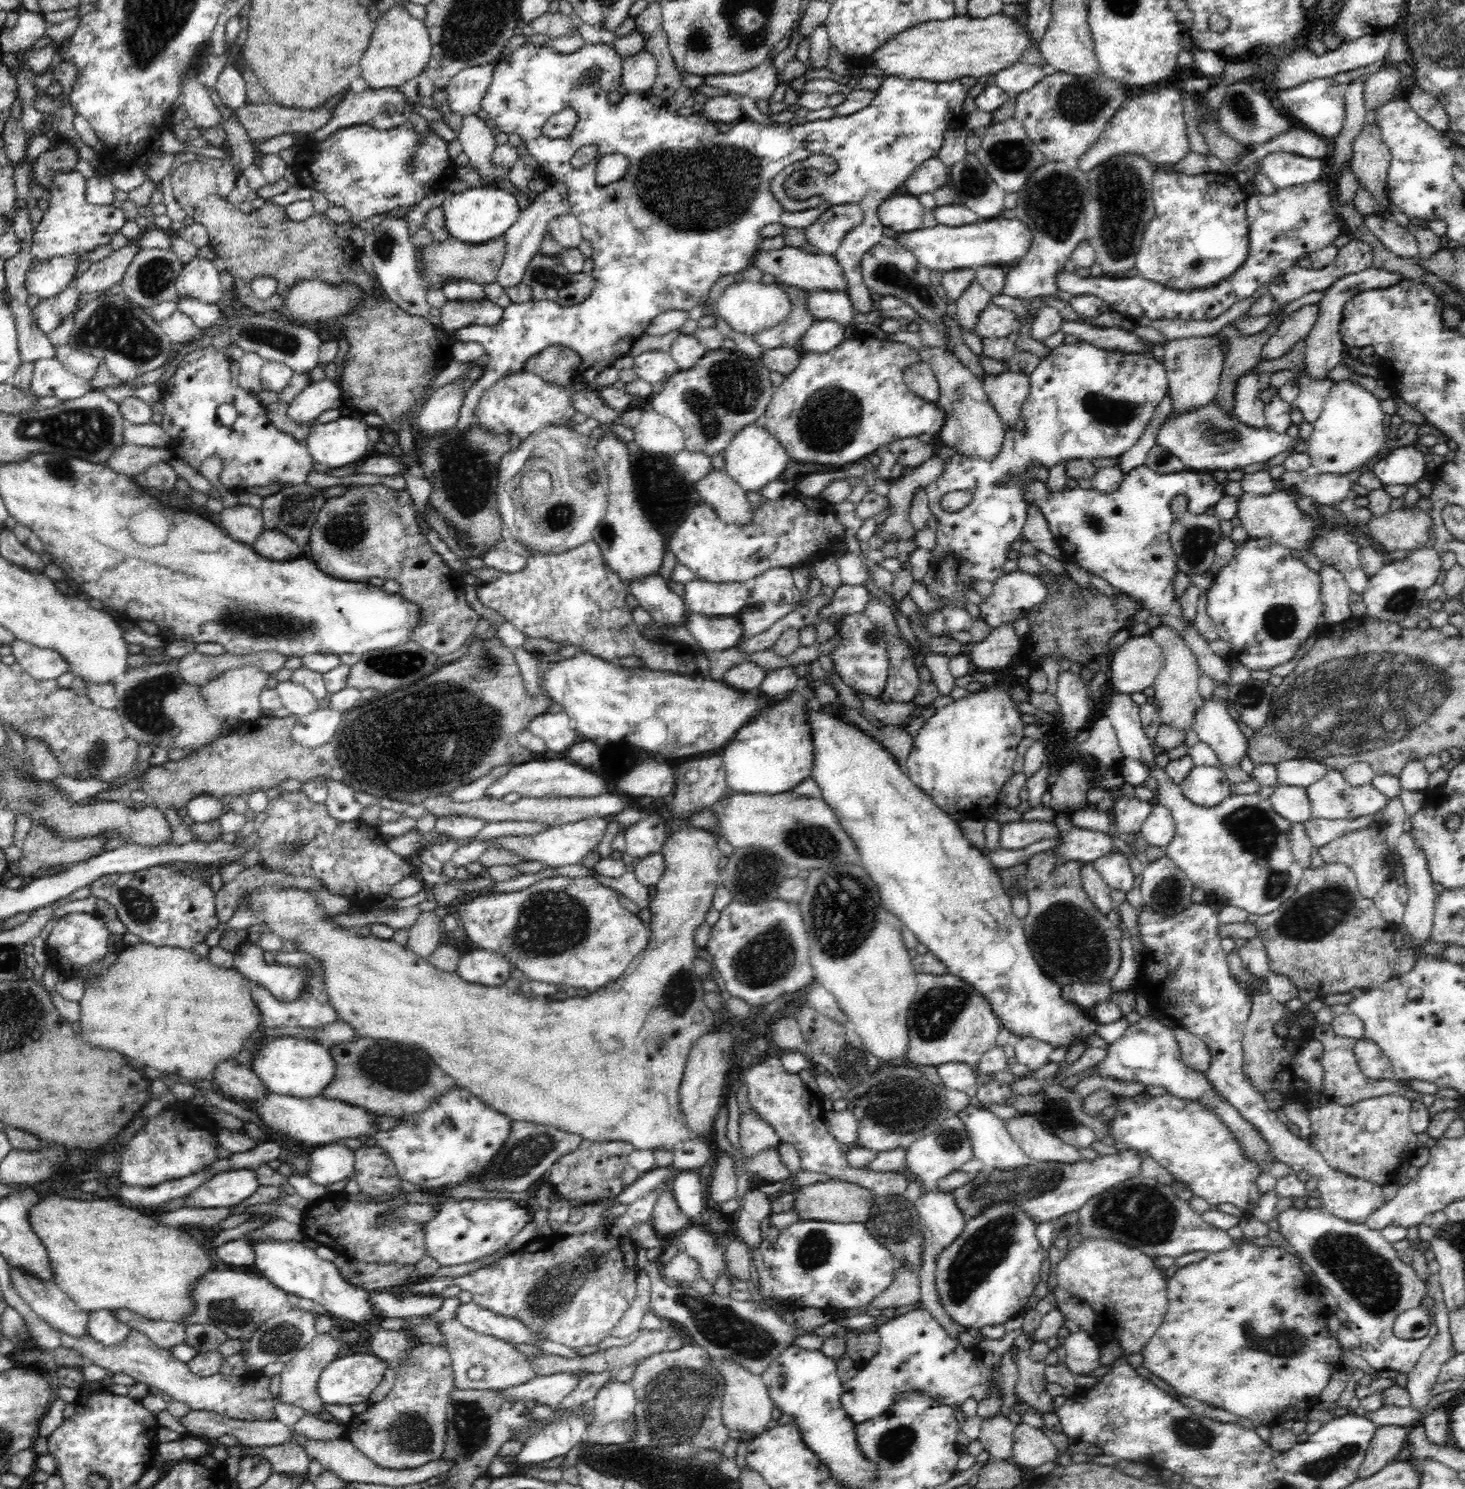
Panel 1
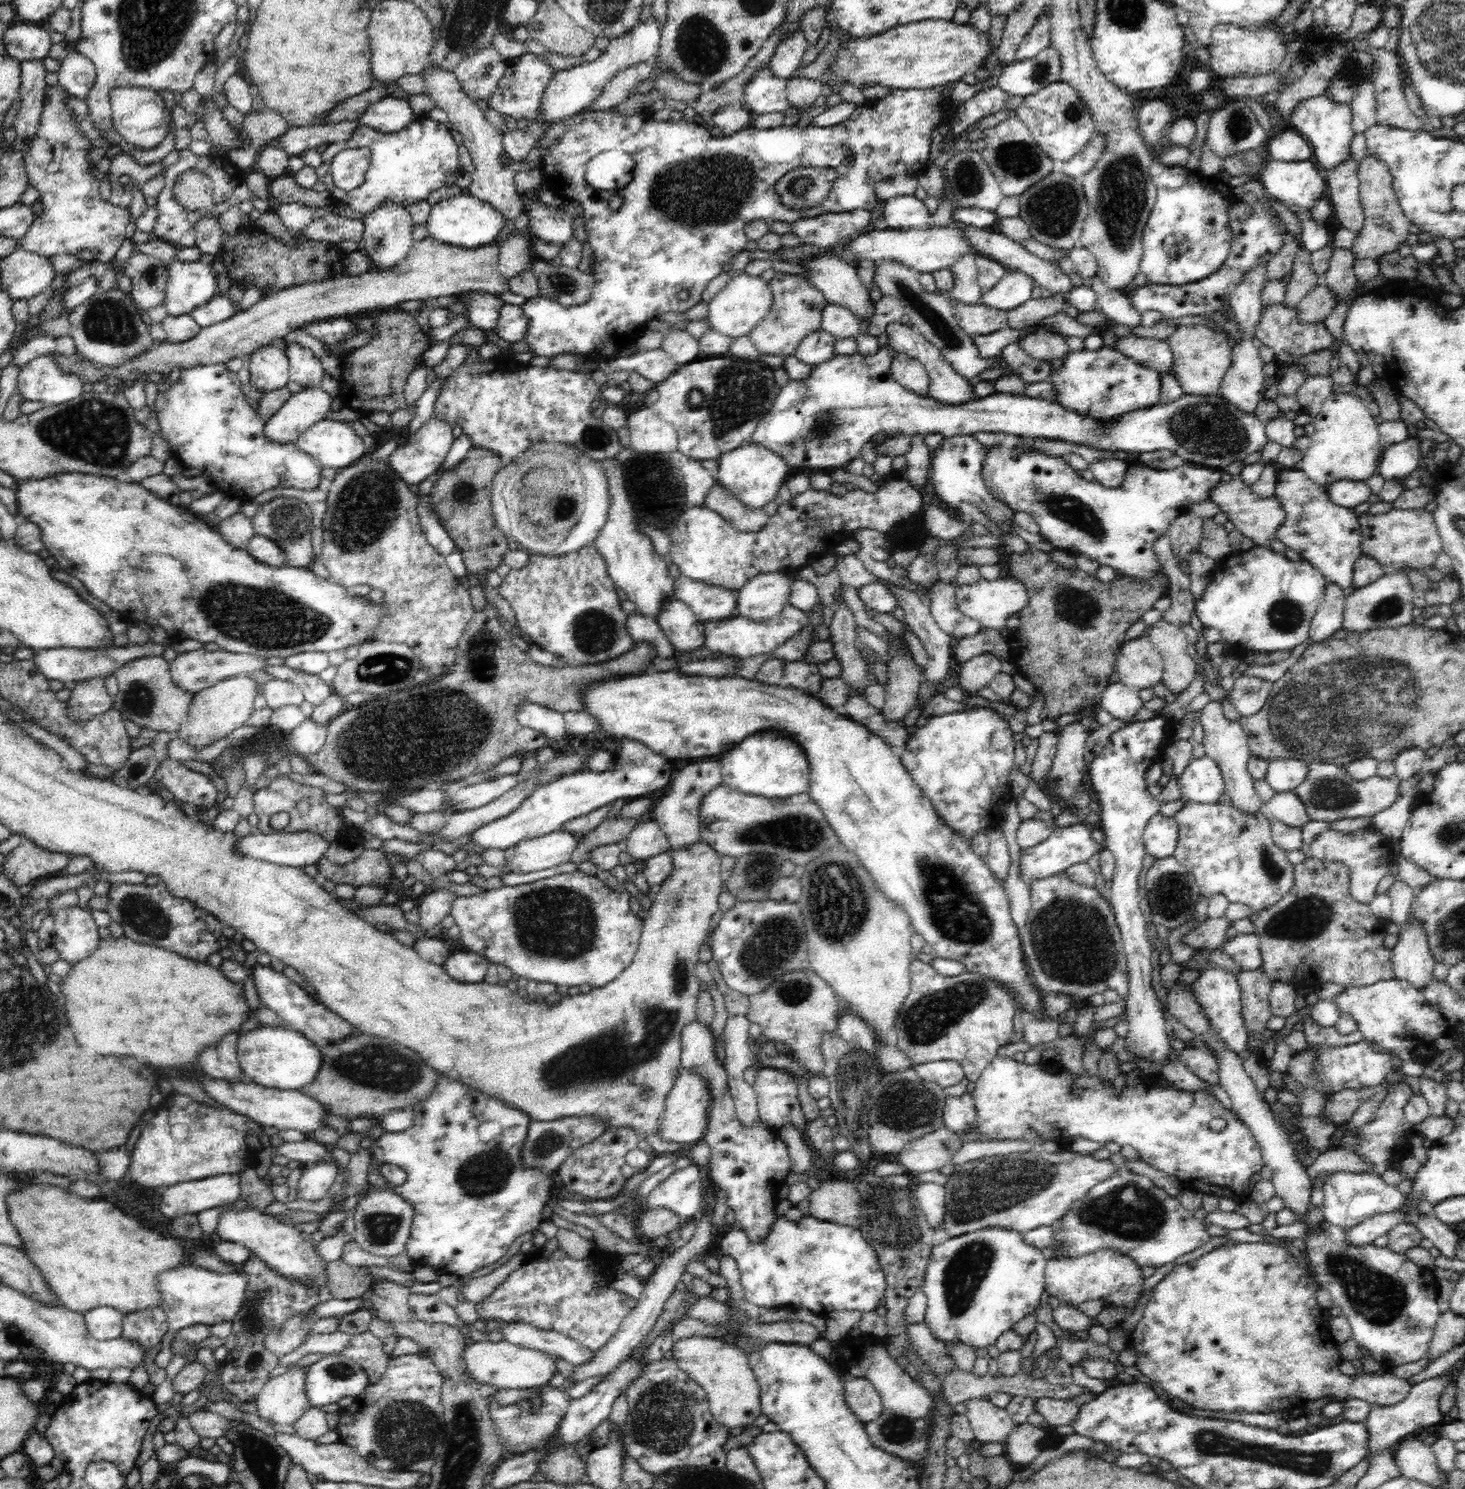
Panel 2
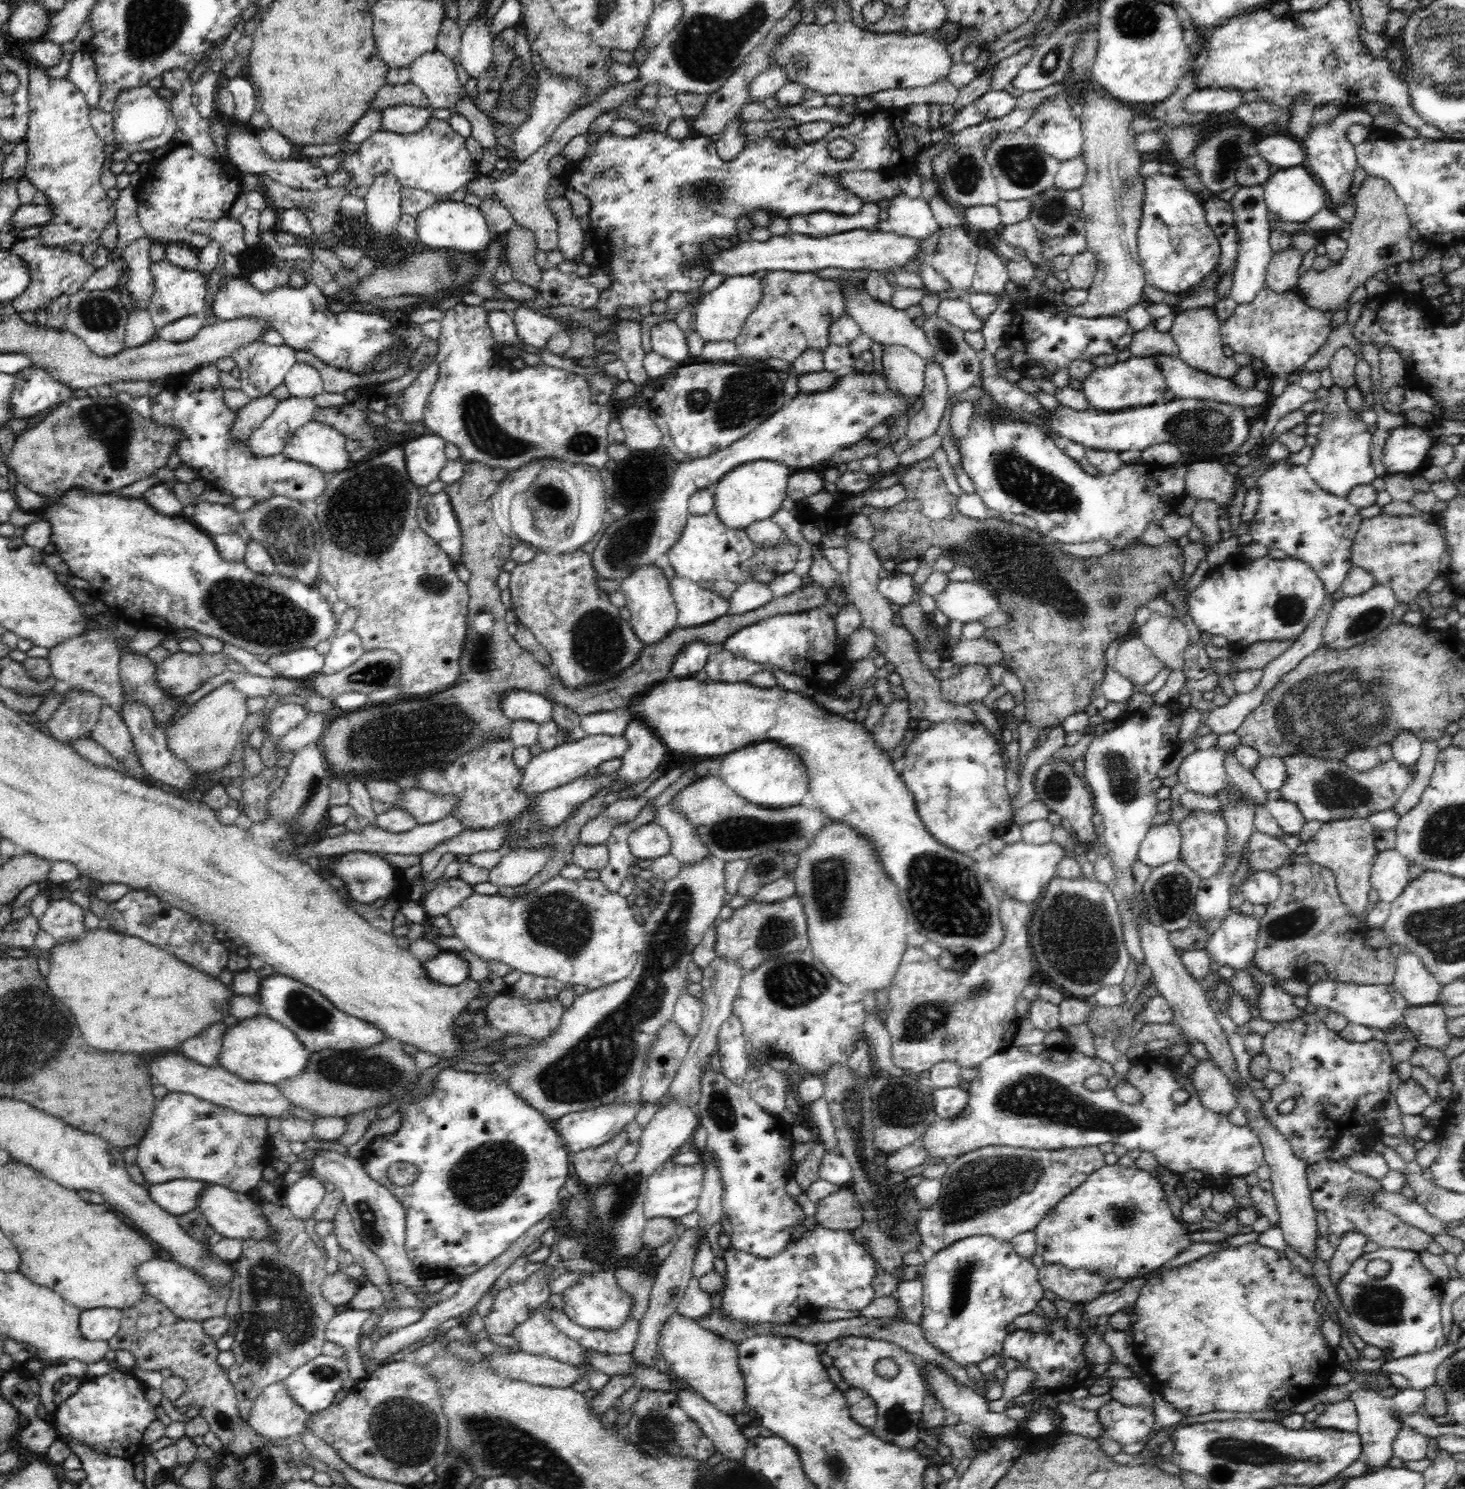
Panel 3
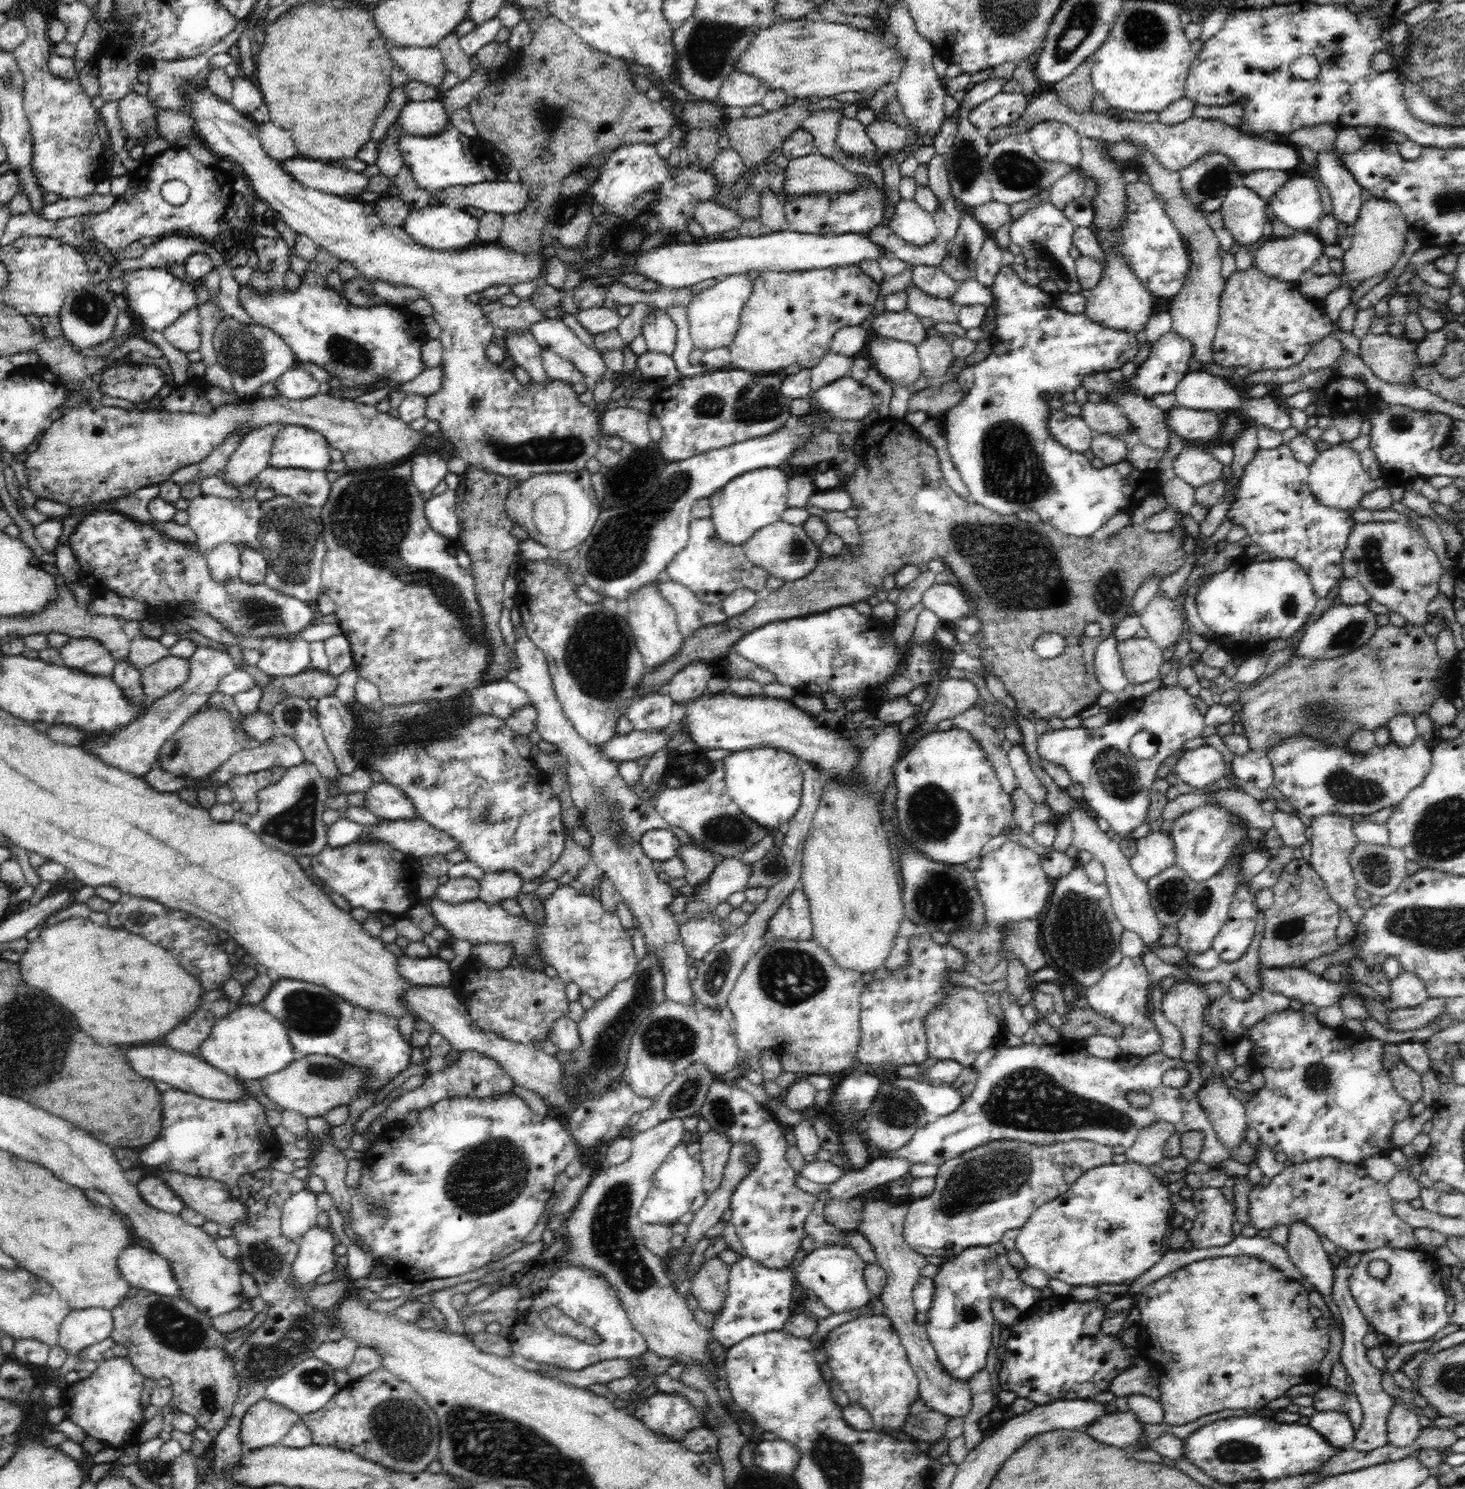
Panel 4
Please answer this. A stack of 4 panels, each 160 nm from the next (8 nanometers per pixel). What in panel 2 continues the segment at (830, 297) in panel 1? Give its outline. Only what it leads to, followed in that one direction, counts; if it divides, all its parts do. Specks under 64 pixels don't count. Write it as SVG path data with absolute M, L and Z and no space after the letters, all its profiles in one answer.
M828 303L822 310L822 329L834 336L836 341L857 338L860 322L851 310L838 304Z

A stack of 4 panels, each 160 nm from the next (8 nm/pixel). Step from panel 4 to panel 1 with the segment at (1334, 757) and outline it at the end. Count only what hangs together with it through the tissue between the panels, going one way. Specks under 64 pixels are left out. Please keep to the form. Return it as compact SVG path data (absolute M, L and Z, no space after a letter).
M1328 768L1328 773L1324 778L1317 780L1306 789L1311 803L1311 817L1322 818L1324 820L1344 820L1376 814L1386 808L1389 799L1378 793L1372 784L1354 787L1346 783L1342 771Z

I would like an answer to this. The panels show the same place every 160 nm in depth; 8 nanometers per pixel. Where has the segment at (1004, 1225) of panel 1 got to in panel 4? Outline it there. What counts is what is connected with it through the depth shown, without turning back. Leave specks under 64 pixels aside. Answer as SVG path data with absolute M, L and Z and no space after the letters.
M1002 1241L988 1246L973 1246L964 1249L961 1254L955 1257L942 1262L938 1274L932 1277L934 1280L934 1302L932 1302L930 1310L927 1310L928 1318L926 1318L924 1327L932 1346L936 1349L938 1361L948 1371L948 1375L967 1381L975 1372L984 1369L986 1356L988 1356L988 1350L992 1344L993 1329L998 1327L990 1305L995 1301L1002 1300L1012 1304L1023 1313L1032 1305L1036 1305L1043 1295L1038 1288L1032 1288L1021 1282L1021 1272L1008 1262L1008 1250Z

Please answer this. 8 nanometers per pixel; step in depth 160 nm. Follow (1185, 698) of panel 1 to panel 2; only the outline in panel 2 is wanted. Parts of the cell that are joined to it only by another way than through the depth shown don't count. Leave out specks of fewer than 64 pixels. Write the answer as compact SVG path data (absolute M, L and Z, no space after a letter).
M1162 618L1147 627L1144 636L1160 651L1164 668L1162 684L1168 686L1172 694L1178 696L1187 690L1197 676L1196 655L1180 626L1168 623Z

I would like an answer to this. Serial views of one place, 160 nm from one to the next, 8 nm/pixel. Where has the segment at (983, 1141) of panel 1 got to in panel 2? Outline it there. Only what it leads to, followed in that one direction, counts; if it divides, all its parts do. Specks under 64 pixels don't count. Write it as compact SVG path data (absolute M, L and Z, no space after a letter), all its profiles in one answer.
M970 1093L962 1094L954 1098L947 1097L943 1110L943 1121L948 1129L962 1134L970 1132L970 1128L976 1126L976 1107Z

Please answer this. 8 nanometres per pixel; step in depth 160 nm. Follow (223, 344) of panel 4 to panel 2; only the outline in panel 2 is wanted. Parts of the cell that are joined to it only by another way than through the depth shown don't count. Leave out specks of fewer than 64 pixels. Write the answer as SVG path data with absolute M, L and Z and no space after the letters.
M276 344L265 345L257 349L251 356L250 360L244 364L244 367L250 370L252 388L261 390L263 394L266 394L288 385L290 380L289 359L286 357L283 348Z

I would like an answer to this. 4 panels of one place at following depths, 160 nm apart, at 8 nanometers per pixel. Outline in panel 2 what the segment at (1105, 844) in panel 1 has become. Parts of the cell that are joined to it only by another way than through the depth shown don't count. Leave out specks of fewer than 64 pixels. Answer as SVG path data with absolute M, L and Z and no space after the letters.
M1083 822L1066 826L1066 828L1058 828L1058 830L1054 830L1051 836L1041 844L1033 848L1022 849L1018 867L1020 878L1031 886L1031 882L1036 879L1051 877L1077 863L1087 862L1092 856L1100 853L1104 848L1103 844L1098 844L1092 838L1093 831L1085 825L1086 823Z

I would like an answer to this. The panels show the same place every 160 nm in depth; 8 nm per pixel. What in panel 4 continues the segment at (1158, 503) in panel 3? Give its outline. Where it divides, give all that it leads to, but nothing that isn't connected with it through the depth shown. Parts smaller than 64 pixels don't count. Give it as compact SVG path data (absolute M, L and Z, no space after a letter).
M1003 265L1000 269L1000 272L996 275L994 284L992 284L991 291L997 301L995 320L997 326L990 336L992 354L988 355L988 358L982 360L982 362L978 362L978 364L964 367L964 370L960 372L957 382L960 384L962 391L964 391L964 398L962 398L960 404L956 404L956 406L952 406L950 410L947 410L941 419L943 428L945 429L944 436L948 440L948 451L950 451L951 460L956 470L960 472L961 479L968 487L970 492L969 498L972 502L1004 516L1016 514L1016 512L1022 512L1022 510L1033 510L1039 514L1039 520L1041 522L1055 526L1064 534L1069 534L1070 536L1091 536L1100 527L1104 526L1105 522L1108 522L1112 516L1116 516L1120 510L1133 510L1144 498L1154 496L1154 494L1158 493L1161 490L1161 483L1158 480L1156 471L1139 471L1127 460L1096 469L1090 465L1090 460L1085 458L1084 454L1071 452L1056 440L1052 439L1047 425L1047 416L1051 409L1042 398L1042 392L1053 398L1062 398L1066 392L1073 392L1076 388L1082 388L1082 382L1084 382L1084 376L1086 374L1092 374L1092 372L1107 374L1112 370L1122 368L1126 363L1133 362L1135 356L1138 354L1138 340L1136 340L1135 334L1101 326L1098 322L1093 322L1084 314L1071 314L1060 308L1054 308L1052 302L1050 302L1052 296L1044 293L1038 286L1027 285L1016 275L1016 272L1010 265Z

